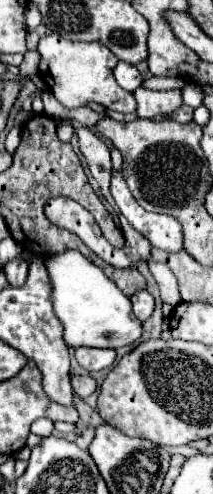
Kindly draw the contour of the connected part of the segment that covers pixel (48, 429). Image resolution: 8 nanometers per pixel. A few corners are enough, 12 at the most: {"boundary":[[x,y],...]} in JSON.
{"boundary":[[47,418],[33,422],[31,432],[47,438],[53,432],[53,422]]}

